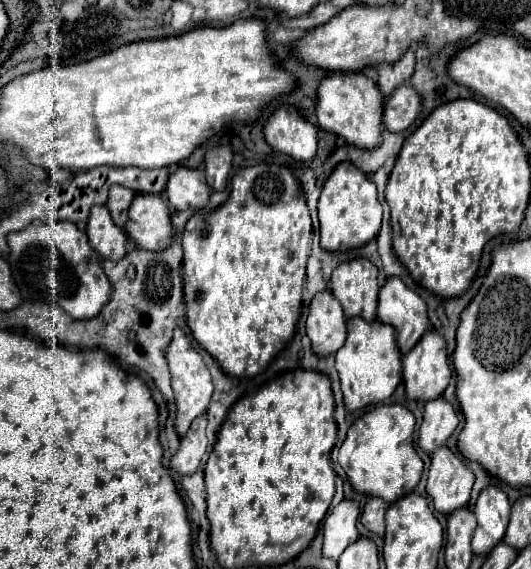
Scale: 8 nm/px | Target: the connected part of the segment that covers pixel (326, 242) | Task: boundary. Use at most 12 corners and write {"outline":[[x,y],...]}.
{"outline":[[340,163],[320,193],[320,247],[370,243],[376,183]]}

